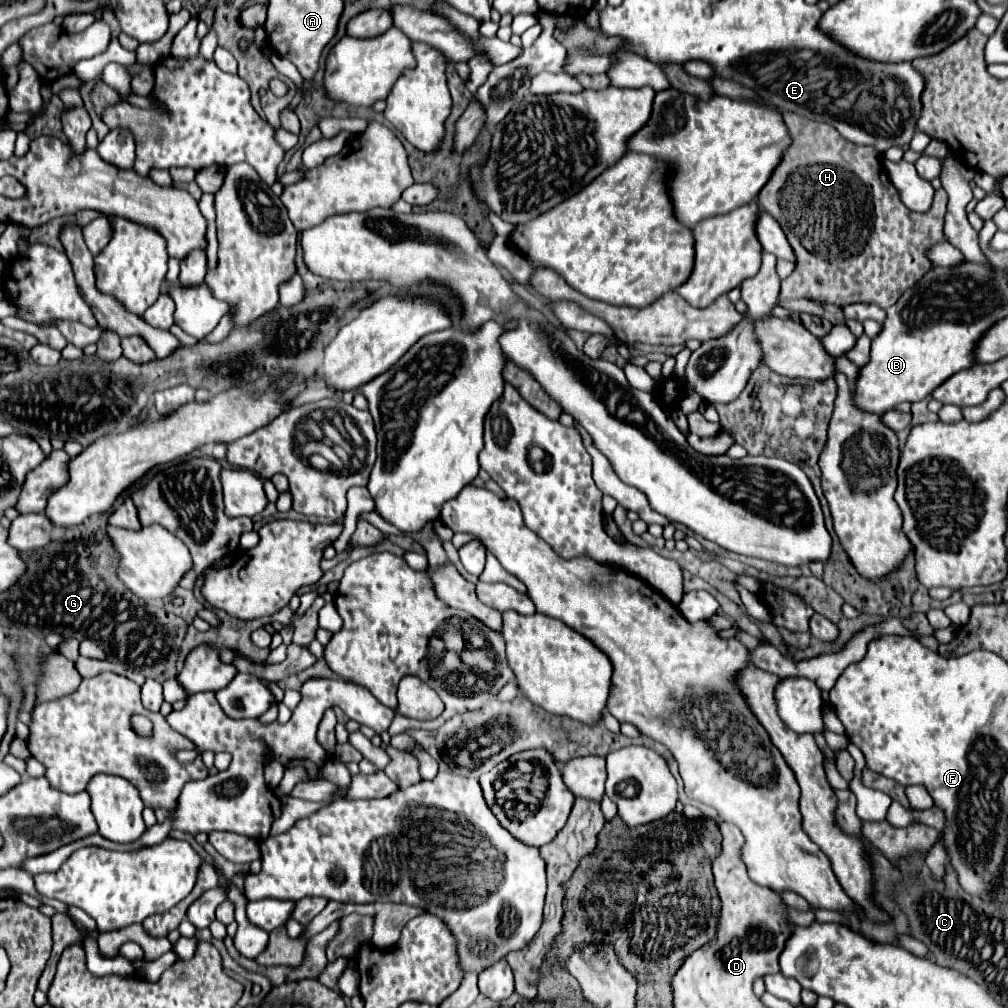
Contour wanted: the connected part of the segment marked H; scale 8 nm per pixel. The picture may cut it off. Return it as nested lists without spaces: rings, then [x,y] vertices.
[[[783,113],[783,123],[791,135],[791,145],[785,149],[771,179],[757,195],[757,203],[781,225],[797,259],[795,271],[781,281],[779,295],[783,299],[821,299],[839,307],[873,303],[881,309],[889,309],[911,285],[935,267],[927,253],[933,245],[947,241],[943,231],[947,211],[945,189],[935,191],[929,211],[911,211],[901,203],[897,189],[881,165],[879,151],[873,145],[851,143],[843,139],[835,127],[797,113]]]

